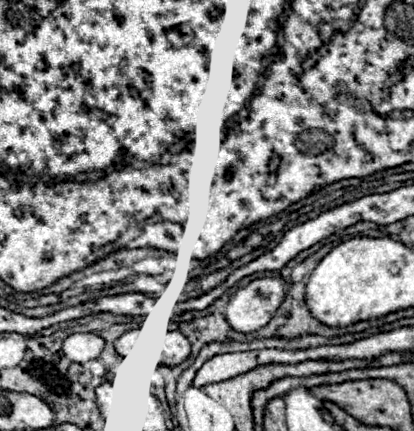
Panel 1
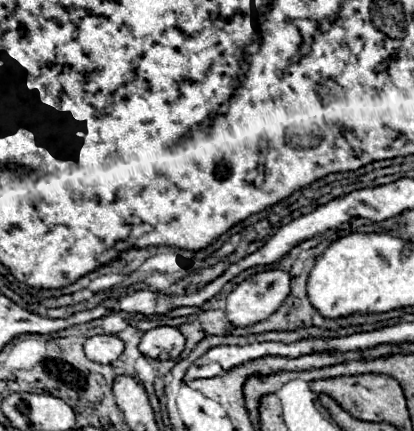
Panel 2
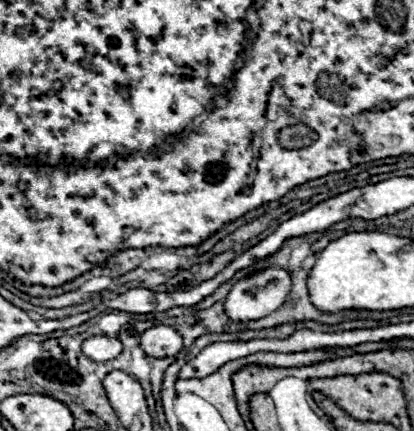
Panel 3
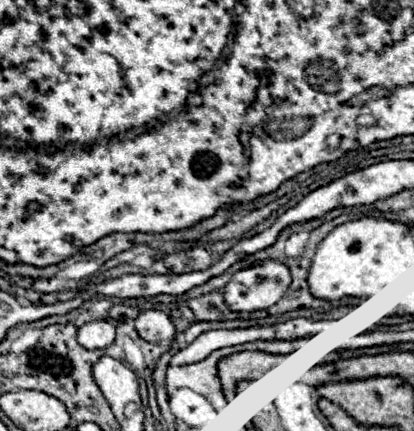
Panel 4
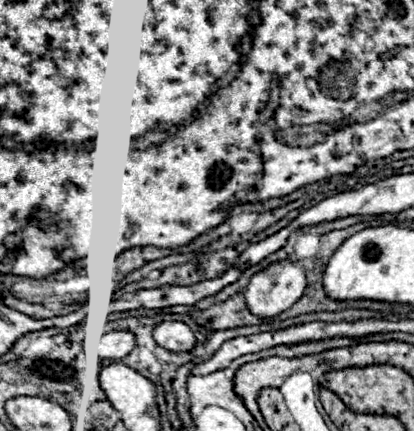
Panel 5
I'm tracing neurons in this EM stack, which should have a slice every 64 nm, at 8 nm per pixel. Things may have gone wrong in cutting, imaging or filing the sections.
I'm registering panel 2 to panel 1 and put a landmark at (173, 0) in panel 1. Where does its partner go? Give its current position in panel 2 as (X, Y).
(180, 3)

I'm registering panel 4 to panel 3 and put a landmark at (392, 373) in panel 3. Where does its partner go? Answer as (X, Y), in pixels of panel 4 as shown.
(398, 381)

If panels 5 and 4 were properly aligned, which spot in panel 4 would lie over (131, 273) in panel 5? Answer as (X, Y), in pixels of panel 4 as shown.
(111, 256)

